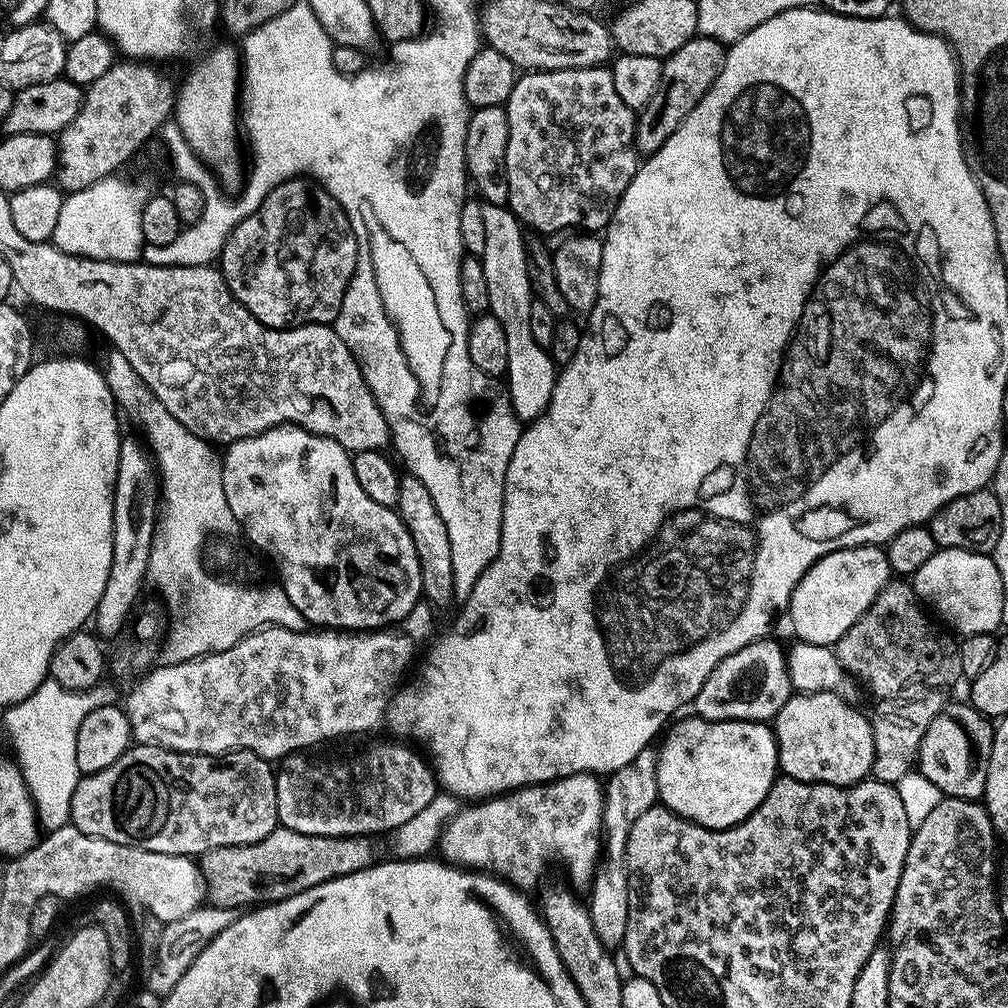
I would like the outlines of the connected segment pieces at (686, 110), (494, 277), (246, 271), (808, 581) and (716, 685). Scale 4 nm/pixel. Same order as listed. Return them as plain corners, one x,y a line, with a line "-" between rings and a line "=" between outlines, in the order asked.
697,34
692,37
690,42
686,42
686,46
682,46
673,56
667,57
663,61
664,69
661,74
660,89
654,94
653,100
639,113
636,122
637,153
651,154
658,151
666,142
666,138
670,138
670,134
674,134
674,130
678,130
678,126
690,114
690,110
694,110
694,106
698,106
698,102
710,90
710,86
716,81
721,70
724,69
725,55
726,48
723,43
714,38
=
482,203
482,223
486,225
486,250
482,259
490,293
488,312
498,318
502,330
506,330
508,397
517,418
521,422
531,422
539,419
552,400
558,366
552,360
552,353
534,339
530,327
534,295
528,269
529,245
524,240
526,232
511,208
503,204
=
297,178
288,180
285,184
279,184
273,192
269,194
261,204
259,210
253,216
248,216
237,226
228,236
228,240
224,243
224,248
220,252
218,267
220,273
224,276
228,288
234,294
234,298
242,306
246,306
246,310
250,310
250,314
254,314
254,318
258,318
258,322
262,322
271,328
297,328
303,324
327,324
335,325
338,314
342,310
342,302
346,298
346,290
352,281
352,275
356,272
356,259
358,258
358,246
356,245
356,235
352,229
352,223
348,221
348,215
342,210
342,206
337,200
324,189
323,184
311,178
=
874,544
843,548
826,554
821,560
814,562
810,570
806,570
788,602
786,616
792,619
792,628
796,631
795,639
805,644
836,645
838,638
842,638
842,634
846,634
846,630
850,630
850,626
854,626
854,622
858,622
858,618
862,618
862,614
870,610
874,598
878,598
880,591
890,583
892,575
893,570
888,564
887,551
=
773,638
756,640
750,646
742,646
734,654
722,658
710,678
698,690
694,701
695,715
703,720
755,720
771,721
793,695
794,689
788,673
788,657
785,645

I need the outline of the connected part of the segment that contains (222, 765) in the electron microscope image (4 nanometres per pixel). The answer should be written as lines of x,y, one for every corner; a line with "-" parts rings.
133,743
106,770
81,775
72,799
71,823
82,834
106,838
158,854
199,858
212,848
253,844
278,826
276,774
265,757
250,751
207,756
201,752
175,752
156,744

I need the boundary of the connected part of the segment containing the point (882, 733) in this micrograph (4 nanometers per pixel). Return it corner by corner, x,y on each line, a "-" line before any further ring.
943,691
926,692
915,699
883,700
870,712
872,733
874,734
874,762
872,776
875,779
895,786
902,774
913,771
920,759
922,738
926,738
926,729
939,712
944,711
946,697

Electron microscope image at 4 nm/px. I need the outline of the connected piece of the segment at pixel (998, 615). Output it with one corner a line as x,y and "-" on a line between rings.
957,548
939,549
934,558
922,565
922,570
911,576
910,583
921,605
927,606
937,617
940,615
949,629
960,628
961,637
995,633
995,628
1002,623
1006,590
991,555

